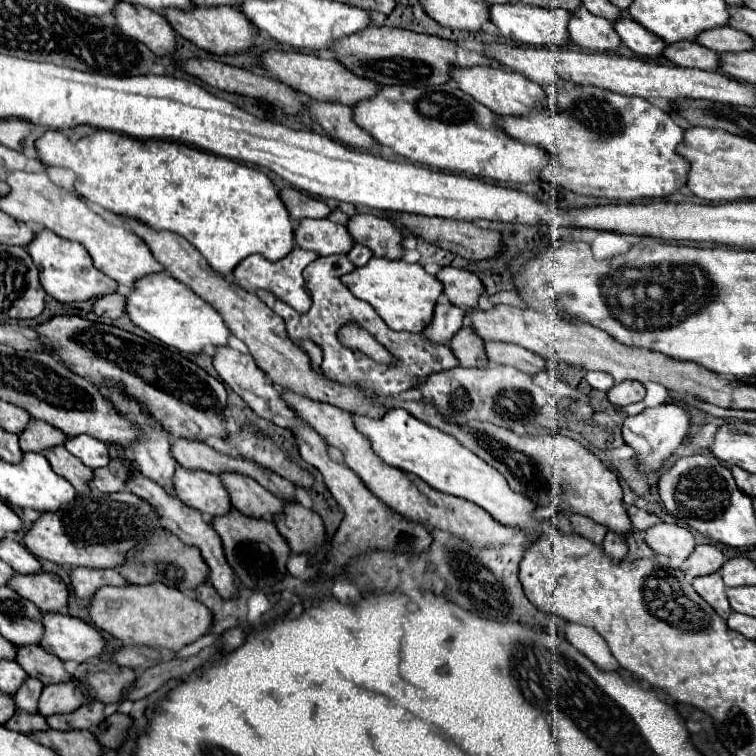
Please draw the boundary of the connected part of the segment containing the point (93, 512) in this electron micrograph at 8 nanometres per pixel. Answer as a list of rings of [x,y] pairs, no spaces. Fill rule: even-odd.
[[[130,491],[124,493],[78,493],[76,501],[64,507],[60,513],[46,513],[26,531],[24,545],[38,559],[48,559],[66,567],[90,567],[90,569],[118,569],[126,563],[126,553],[140,551],[152,535],[166,533],[160,515],[148,501],[136,497]]]

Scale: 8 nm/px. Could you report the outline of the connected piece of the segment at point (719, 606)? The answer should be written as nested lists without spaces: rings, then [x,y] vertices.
[[[714,573],[714,575],[704,575],[704,577],[696,577],[692,581],[696,593],[712,605],[712,609],[722,617],[722,619],[728,619],[732,609],[730,609],[730,603],[726,599],[726,587],[722,583],[722,577],[720,573]]]

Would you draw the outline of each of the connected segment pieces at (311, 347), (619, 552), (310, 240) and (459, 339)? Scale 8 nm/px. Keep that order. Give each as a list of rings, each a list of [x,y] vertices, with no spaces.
[[[308,340],[300,341],[301,347],[309,354],[312,369],[319,371],[322,362],[322,351],[314,343]]]
[[[612,531],[606,533],[606,539],[604,539],[602,547],[604,547],[604,553],[614,561],[622,561],[626,557],[626,553],[628,553],[626,539],[622,535],[618,535],[618,533],[612,533]]]
[[[300,219],[294,229],[294,243],[300,249],[314,251],[318,255],[346,253],[354,241],[348,237],[344,225],[332,223],[330,219]]]
[[[464,325],[450,341],[450,349],[456,355],[462,367],[486,367],[488,359],[484,357],[484,343],[468,325]]]

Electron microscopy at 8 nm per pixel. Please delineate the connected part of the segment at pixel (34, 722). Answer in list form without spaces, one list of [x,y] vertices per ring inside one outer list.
[[[16,711],[16,715],[6,723],[6,727],[12,731],[18,731],[18,733],[24,733],[24,735],[50,729],[42,715],[28,715],[28,713],[20,713],[20,711]]]

